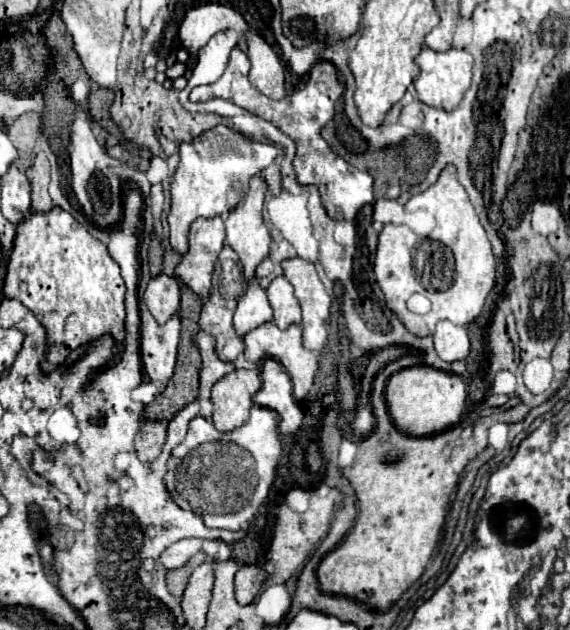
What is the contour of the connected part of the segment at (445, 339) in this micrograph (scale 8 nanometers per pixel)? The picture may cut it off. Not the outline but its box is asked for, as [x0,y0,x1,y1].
[432,322,470,362]

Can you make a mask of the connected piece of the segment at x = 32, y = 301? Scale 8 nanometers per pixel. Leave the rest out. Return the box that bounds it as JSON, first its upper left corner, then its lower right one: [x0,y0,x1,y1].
[4,208,126,372]

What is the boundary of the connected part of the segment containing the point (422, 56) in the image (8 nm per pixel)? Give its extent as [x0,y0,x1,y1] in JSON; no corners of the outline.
[414,48,474,110]

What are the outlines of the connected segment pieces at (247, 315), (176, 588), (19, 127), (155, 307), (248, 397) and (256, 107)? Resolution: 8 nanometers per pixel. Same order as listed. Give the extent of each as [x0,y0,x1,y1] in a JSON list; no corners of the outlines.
[[234,282,272,336],[168,552,208,598],[8,112,40,170],[144,274,180,324],[212,370,260,432],[190,48,374,221]]

